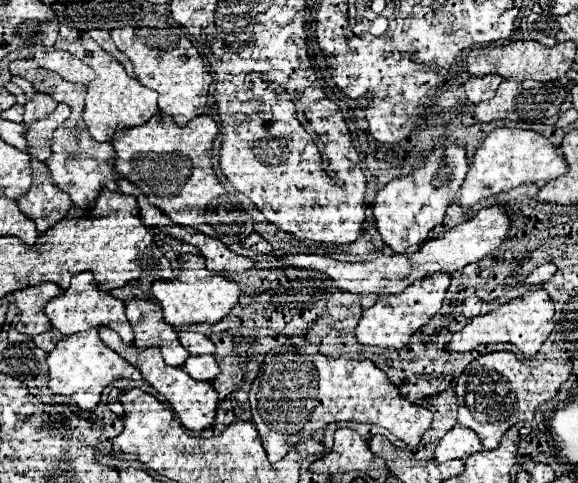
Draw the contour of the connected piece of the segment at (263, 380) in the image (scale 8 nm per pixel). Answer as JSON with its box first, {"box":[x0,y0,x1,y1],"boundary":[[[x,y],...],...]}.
{"box":[250,346,432,462],"boundary":[[[290,346],[280,354],[266,354],[250,388],[250,406],[252,422],[270,462],[282,460],[292,446],[332,422],[376,424],[390,430],[410,448],[420,442],[432,422],[432,412],[402,398],[388,376],[370,360],[336,360],[320,354],[316,346]]]}

